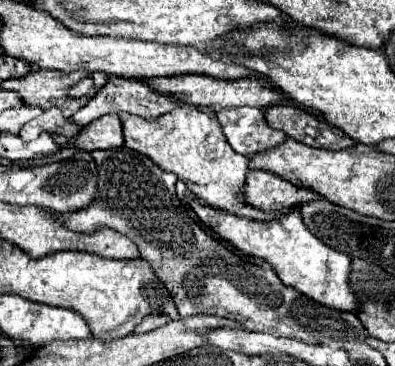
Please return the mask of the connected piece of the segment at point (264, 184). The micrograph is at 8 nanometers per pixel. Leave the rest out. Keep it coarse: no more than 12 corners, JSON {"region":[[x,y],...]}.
{"region":[[250,170],[242,196],[260,210],[320,198],[274,172]]}

